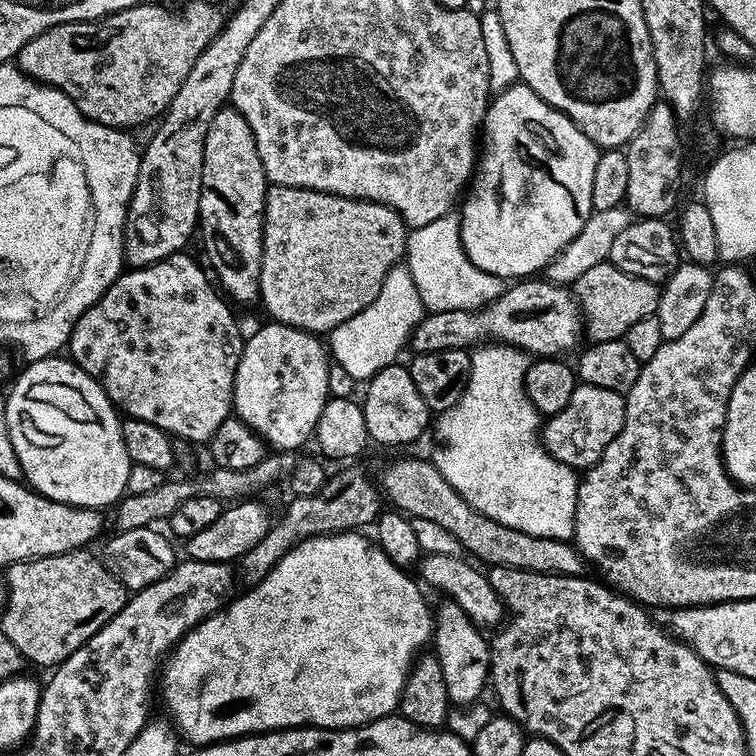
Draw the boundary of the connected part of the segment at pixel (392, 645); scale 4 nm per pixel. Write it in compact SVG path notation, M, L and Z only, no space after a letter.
M356 530L331 532L329 536L311 536L301 544L296 544L281 558L274 570L266 574L263 582L249 587L245 596L237 595L231 603L213 616L207 616L199 626L190 629L178 641L163 665L162 675L158 680L158 692L159 695L160 692L164 695L164 704L172 715L171 723L183 739L185 736L192 746L203 746L221 744L223 740L235 740L238 736L254 736L258 732L278 732L281 728L358 728L397 711L408 669L412 667L414 657L421 651L419 648L427 640L429 643L433 639L434 612L431 607L428 609L428 604L420 593L421 585L415 579L412 581L407 576L409 573L399 568L381 548L374 546L369 537L368 540Z

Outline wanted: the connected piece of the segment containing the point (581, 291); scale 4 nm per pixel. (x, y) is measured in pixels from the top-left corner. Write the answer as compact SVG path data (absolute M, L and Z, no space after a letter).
M607 262L590 266L574 285L574 295L580 306L582 332L591 343L610 342L624 337L634 322L656 315L660 301L660 288L646 278L634 278Z

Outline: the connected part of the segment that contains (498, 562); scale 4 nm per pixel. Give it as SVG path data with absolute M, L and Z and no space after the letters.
M404 456L401 460L390 461L381 470L380 480L378 476L378 487L383 499L392 503L389 505L395 506L409 518L425 520L426 523L441 528L446 535L453 536L469 552L469 557L477 556L472 558L481 565L518 568L527 572L559 576L579 576L585 571L583 568L586 568L586 561L575 543L526 534L522 530L502 526L502 522L494 522L494 518L468 505L460 497L458 490L454 490L454 486L450 486L450 482L442 478L440 471L432 465L431 459L419 460L416 456Z

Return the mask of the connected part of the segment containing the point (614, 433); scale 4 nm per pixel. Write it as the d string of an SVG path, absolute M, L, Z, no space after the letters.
M577 383L574 394L570 394L570 402L566 402L566 410L547 417L542 424L542 443L545 450L558 462L577 470L587 470L597 464L610 442L618 438L622 430L622 422L626 418L625 397L614 390L602 390L602 386L590 386Z

